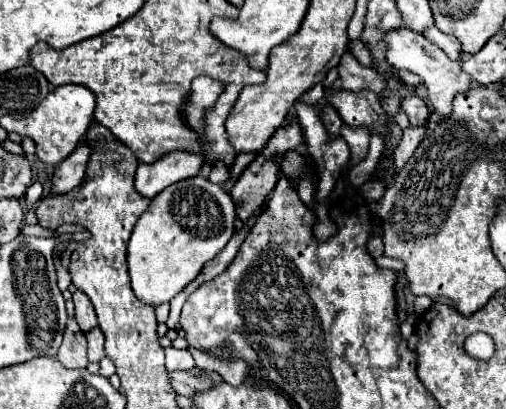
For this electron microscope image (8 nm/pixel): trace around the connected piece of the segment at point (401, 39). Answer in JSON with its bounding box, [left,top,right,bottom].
[386,27,472,117]

